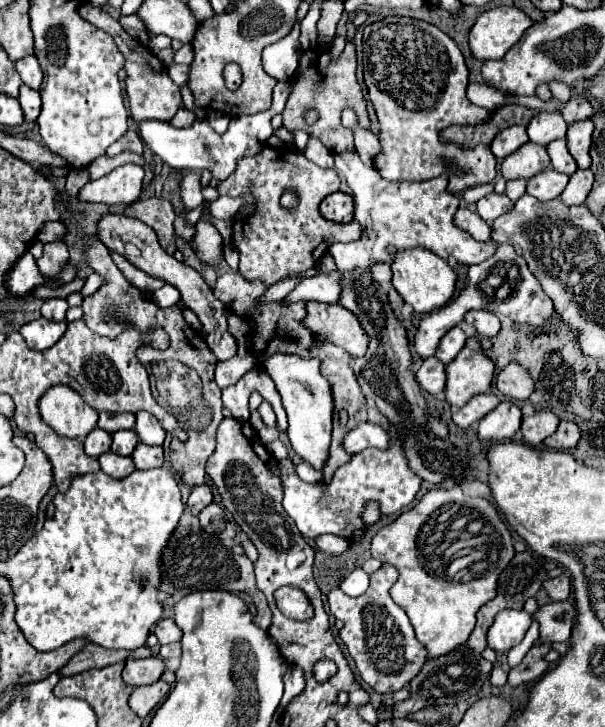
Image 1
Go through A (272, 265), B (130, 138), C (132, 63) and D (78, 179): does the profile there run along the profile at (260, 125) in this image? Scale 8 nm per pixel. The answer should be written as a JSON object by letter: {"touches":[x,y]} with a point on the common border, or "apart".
{"A":{"touches":[237,161]},"B":{"touches":[139,137]},"C":{"touches":[153,118]},"D":"apart"}

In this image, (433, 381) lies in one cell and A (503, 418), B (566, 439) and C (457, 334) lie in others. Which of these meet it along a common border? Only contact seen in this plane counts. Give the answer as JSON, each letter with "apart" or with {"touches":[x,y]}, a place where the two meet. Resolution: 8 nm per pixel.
{"A":"apart","B":"apart","C":{"touches":[439,360]}}

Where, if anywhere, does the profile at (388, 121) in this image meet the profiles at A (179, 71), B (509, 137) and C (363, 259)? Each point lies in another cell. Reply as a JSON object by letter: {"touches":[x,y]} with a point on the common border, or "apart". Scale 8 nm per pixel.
{"A":"apart","B":{"touches":[492,154]},"C":{"touches":[416,181]}}

